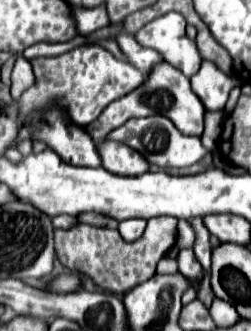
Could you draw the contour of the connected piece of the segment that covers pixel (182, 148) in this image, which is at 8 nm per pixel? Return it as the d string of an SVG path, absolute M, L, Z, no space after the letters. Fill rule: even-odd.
M146 117L146 119L128 119L124 125L114 129L108 139L124 141L128 147L136 149L148 163L154 163L158 167L188 167L192 163L198 163L206 149L200 143L200 137L184 135L176 129L176 125L168 117Z

